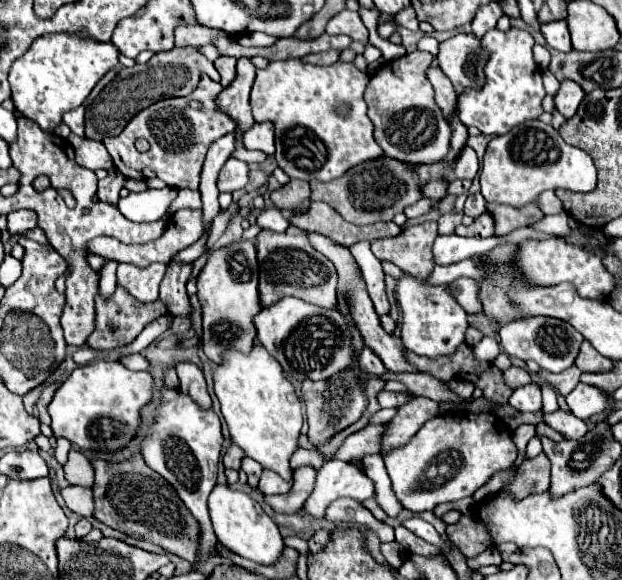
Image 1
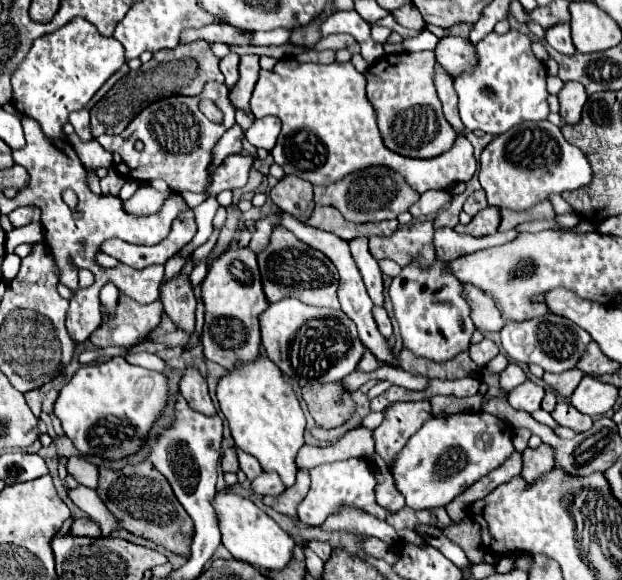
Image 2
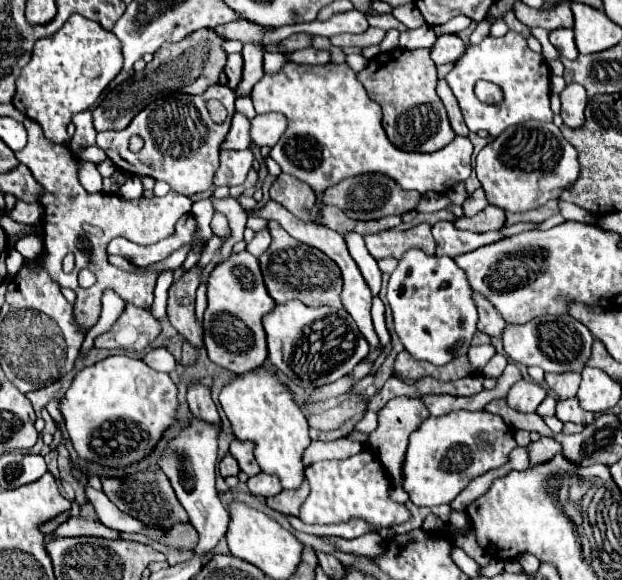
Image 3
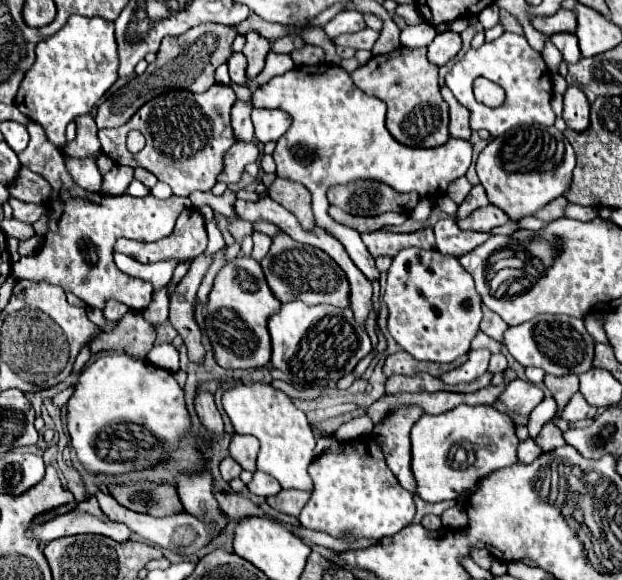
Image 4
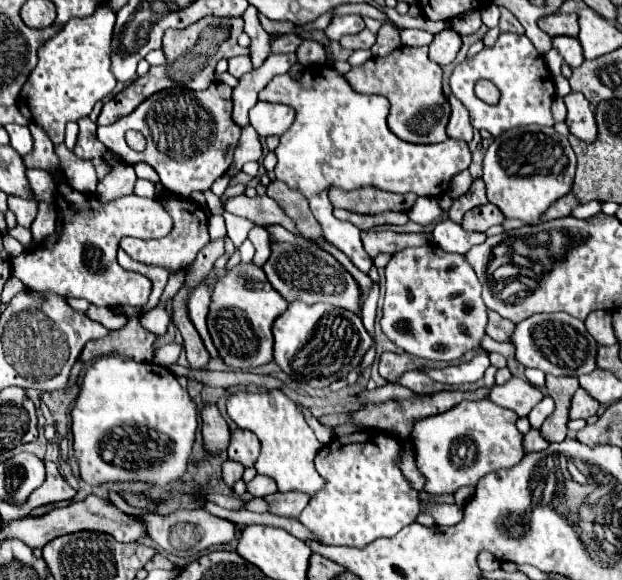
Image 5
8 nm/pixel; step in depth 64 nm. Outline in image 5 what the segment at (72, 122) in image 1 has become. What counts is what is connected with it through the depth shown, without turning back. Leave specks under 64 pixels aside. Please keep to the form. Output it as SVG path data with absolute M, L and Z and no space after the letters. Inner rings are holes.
M86 116L86 118L78 120L78 126L80 126L80 132L78 132L78 142L76 142L74 154L84 160L100 158L106 152L106 146L100 144L100 140L96 138L96 124Z

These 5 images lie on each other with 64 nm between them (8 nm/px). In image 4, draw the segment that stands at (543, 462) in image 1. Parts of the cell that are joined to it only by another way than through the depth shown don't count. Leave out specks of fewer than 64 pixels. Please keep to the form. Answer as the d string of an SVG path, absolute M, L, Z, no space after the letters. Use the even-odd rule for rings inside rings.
M550 420L548 424L542 426L540 434L538 434L538 440L540 440L540 446L542 446L542 452L546 450L552 450L552 448L558 448L558 446L564 446L564 438L562 438L562 430Z

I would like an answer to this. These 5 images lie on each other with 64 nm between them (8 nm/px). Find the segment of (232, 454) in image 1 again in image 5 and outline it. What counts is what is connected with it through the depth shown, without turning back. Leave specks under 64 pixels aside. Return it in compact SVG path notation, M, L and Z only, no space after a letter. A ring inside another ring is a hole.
M226 460L224 466L222 466L222 478L224 482L232 488L238 480L242 480L242 472L244 472L244 466L240 462L234 462L234 460Z

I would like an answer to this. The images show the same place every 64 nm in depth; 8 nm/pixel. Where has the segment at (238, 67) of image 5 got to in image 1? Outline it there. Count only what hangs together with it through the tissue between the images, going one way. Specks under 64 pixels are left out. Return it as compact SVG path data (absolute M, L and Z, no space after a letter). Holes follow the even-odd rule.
M220 56L218 60L214 60L214 66L216 66L216 70L222 76L224 88L230 86L234 82L234 78L236 78L236 58L232 58L232 56Z

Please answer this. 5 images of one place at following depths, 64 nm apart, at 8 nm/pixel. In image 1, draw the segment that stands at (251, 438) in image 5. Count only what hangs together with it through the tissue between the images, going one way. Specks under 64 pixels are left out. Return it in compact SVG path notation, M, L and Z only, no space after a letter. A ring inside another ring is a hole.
M244 456L244 458L242 458L242 470L244 470L246 476L248 476L248 484L250 484L252 488L256 488L258 480L260 480L260 474L262 474L262 466L260 466L256 460Z

